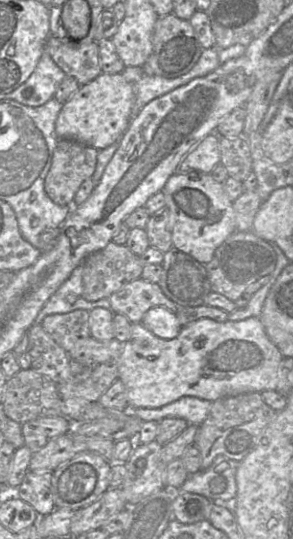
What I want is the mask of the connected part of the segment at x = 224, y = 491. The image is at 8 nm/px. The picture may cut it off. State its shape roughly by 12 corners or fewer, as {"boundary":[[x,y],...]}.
{"boundary":[[218,455],[179,489],[234,513],[239,462]]}

